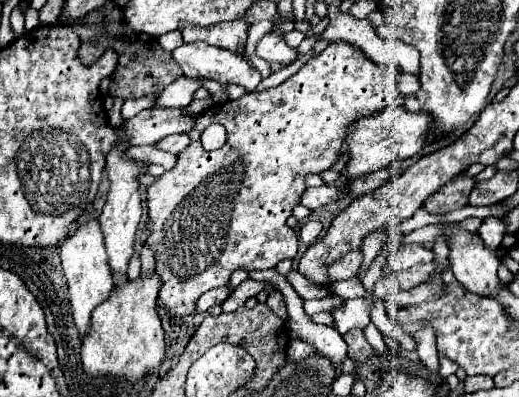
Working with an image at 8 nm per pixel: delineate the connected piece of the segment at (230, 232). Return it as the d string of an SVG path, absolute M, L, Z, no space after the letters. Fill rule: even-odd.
M331 42L277 88L249 92L239 100L207 108L195 120L195 128L189 132L191 144L177 156L175 168L147 188L149 218L153 222L147 246L155 252L155 270L163 278L163 288L159 292L161 304L173 316L189 316L195 312L199 296L227 284L235 268L267 270L275 268L275 264L285 258L295 258L299 238L285 222L293 208L299 206L301 194L305 192L305 176L329 170L339 160L349 128L357 120L399 102L397 70L389 72L371 62L359 48L347 42ZM213 122L227 126L227 142L219 150L207 152L199 138Z

